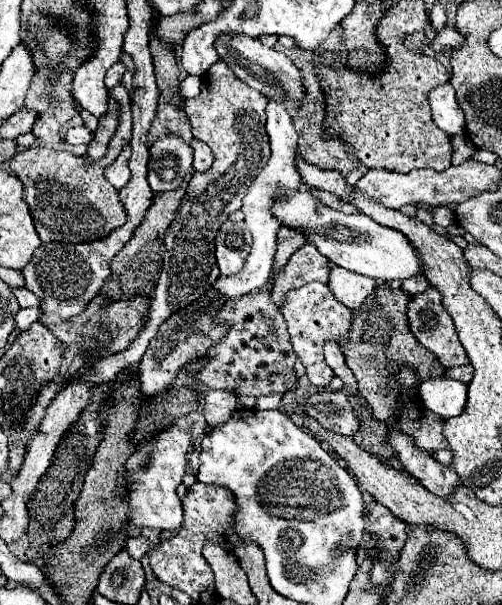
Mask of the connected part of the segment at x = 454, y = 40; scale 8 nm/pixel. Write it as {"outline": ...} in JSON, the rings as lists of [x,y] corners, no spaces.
{"outline":[[[444,27],[442,31],[438,31],[434,41],[430,41],[430,47],[438,53],[438,51],[444,51],[444,47],[460,47],[460,43],[462,43],[462,37],[456,31],[456,27]]]}

